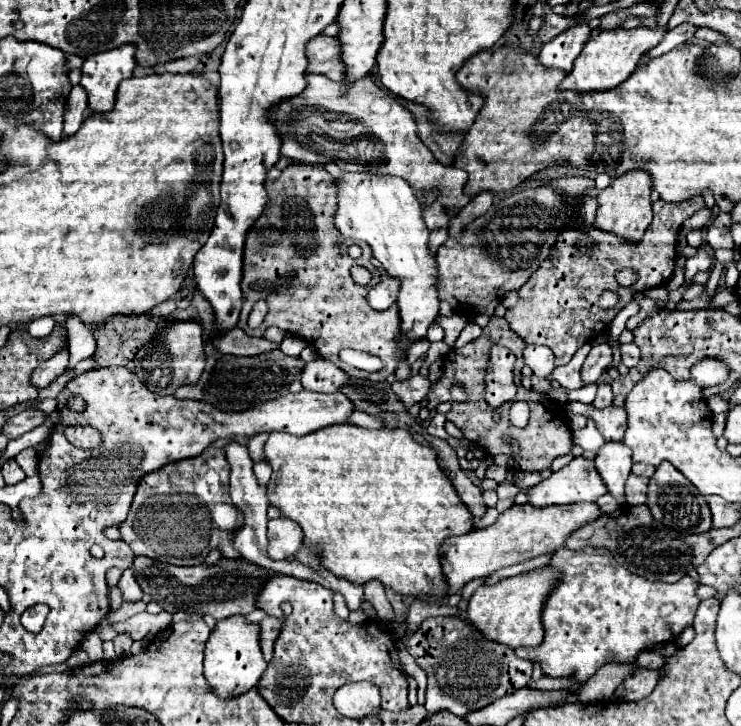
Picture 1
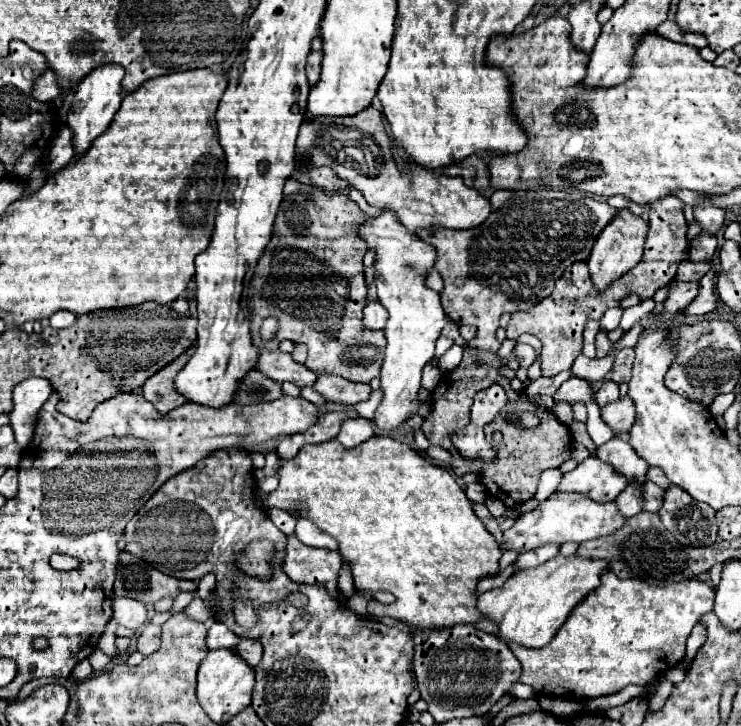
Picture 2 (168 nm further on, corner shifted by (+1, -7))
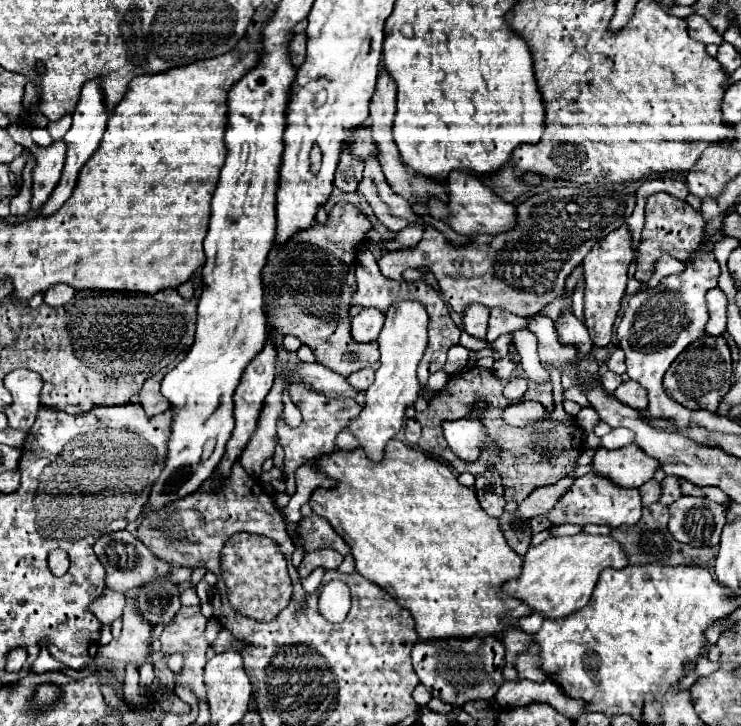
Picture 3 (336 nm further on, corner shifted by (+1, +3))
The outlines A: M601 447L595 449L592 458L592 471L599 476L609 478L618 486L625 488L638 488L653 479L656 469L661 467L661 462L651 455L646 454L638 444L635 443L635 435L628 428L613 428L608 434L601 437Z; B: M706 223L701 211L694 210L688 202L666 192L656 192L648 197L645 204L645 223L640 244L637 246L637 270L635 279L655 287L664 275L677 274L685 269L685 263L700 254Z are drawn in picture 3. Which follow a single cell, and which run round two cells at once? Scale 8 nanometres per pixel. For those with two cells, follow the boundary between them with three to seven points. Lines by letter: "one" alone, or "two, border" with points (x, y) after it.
A: two, border (634, 443), (632, 442), (617, 449), (601, 447)
B: two, border (685, 262), (676, 257), (664, 255), (655, 264), (653, 274), (646, 282), (647, 284)

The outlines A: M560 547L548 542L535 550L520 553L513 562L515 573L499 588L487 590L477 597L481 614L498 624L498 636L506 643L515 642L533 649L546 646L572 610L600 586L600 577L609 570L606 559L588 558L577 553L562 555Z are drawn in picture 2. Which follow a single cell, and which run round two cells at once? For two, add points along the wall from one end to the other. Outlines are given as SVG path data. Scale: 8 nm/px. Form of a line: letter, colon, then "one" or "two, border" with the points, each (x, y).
A: two, border (559, 553), (534, 567), (526, 567), (515, 571)

